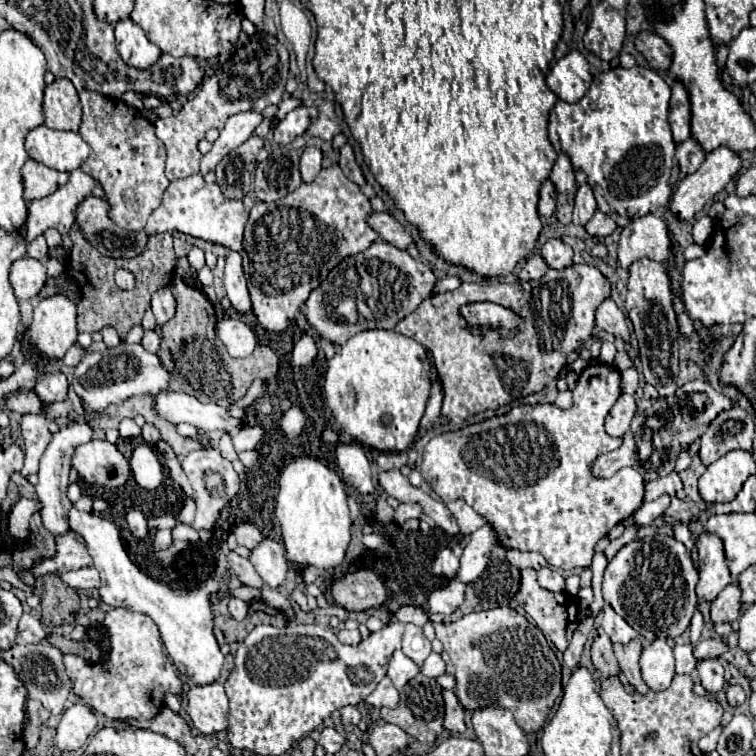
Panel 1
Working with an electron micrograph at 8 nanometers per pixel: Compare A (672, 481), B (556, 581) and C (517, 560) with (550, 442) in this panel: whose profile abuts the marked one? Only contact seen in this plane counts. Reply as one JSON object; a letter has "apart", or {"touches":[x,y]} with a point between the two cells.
{"A":{"touches":[644,491]},"B":{"touches":[552,566]},"C":{"touches":[530,550]}}

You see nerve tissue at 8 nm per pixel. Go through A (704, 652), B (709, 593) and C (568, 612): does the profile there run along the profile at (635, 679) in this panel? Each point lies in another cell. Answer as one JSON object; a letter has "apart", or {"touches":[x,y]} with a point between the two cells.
{"A":"apart","B":"apart","C":"apart"}

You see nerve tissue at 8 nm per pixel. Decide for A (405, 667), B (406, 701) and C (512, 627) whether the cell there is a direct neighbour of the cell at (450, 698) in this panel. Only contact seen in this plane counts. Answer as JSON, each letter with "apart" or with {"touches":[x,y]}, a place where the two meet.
{"A":"apart","B":{"touches":[444,708]},"C":{"touches":[459,702]}}

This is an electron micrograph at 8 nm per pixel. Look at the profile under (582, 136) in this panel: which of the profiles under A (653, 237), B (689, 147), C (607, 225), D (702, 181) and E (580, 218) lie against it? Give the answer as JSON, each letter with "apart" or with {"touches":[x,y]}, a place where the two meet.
{"A":{"touches":[640,216]},"B":{"touches":[674,155]},"C":{"touches":[613,221]},"D":{"touches":[671,194]},"E":{"touches":[591,189]}}

